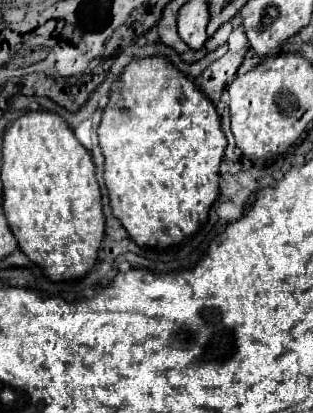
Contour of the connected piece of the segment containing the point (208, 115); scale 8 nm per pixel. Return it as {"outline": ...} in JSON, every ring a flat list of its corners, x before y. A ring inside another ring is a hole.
{"outline":[[161,56,159,58,143,58,143,62,131,62,127,66,127,70,121,74,119,82,111,90,109,104,103,110,103,120,101,120,97,134,99,134,99,144,101,144,101,150,103,150,103,156,105,156,103,176,105,176,105,184,107,184,107,190,109,190,113,214,121,220,121,224,125,226,125,230,129,232,131,240,135,240,137,246,141,246,141,248,143,246,147,246,147,248,169,248,169,246,181,244,181,240,191,238,207,222,209,210,219,196,219,166,221,166,221,158,223,158,227,140,225,140,225,134,221,130,221,120,219,120,217,110,215,110,215,104,187,76,183,76,169,60,165,60]]}

